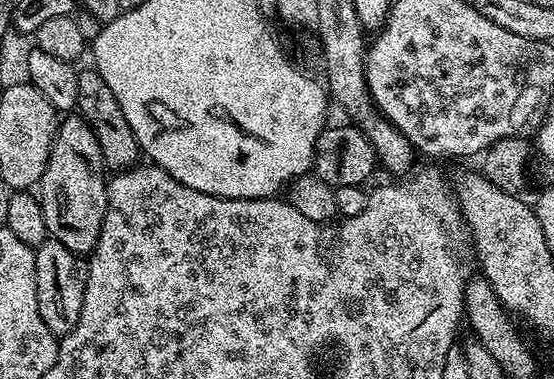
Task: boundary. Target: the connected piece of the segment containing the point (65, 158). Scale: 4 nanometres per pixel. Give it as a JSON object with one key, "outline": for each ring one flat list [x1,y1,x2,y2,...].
{"outline":[[78,113,65,114,56,125,56,136,52,142,50,157,46,161,46,169,38,184,38,198,42,217,46,217,49,236,81,257,87,256,98,245,102,221,106,217,108,185,106,175,103,175,105,171,104,158,98,145,98,137,94,137,94,129,90,129,90,125,86,125,86,121]]}

